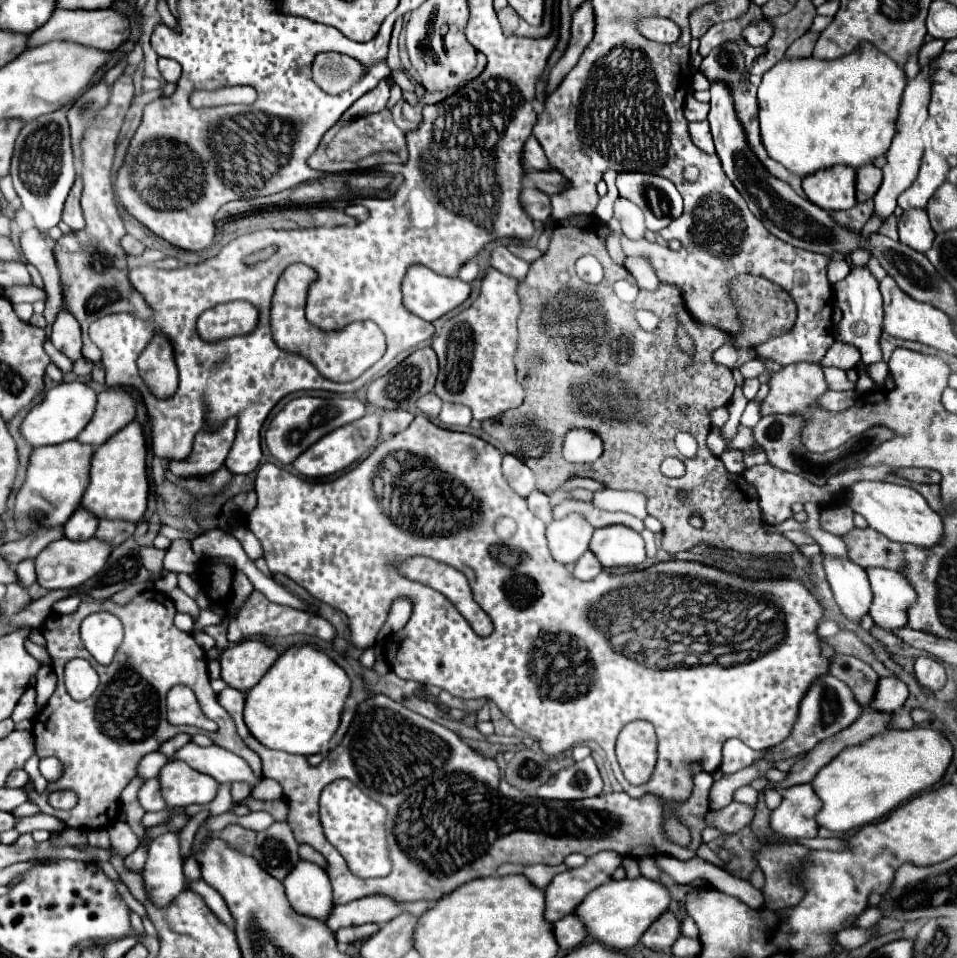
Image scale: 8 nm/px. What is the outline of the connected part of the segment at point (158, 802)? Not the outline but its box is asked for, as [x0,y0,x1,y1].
[138,777,166,811]

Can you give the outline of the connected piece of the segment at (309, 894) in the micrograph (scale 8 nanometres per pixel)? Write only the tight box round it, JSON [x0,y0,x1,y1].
[284,859,332,919]

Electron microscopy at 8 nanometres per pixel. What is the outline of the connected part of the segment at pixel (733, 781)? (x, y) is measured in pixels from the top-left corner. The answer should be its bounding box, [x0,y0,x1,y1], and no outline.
[710,767,758,809]

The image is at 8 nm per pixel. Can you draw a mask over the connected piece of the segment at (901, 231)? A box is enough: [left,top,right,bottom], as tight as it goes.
[898,209,934,253]

